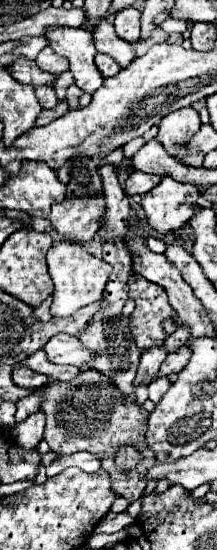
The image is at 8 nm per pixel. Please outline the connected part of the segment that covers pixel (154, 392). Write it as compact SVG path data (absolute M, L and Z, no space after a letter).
M157 377L147 389L149 389L149 399L153 401L153 403L159 403L161 401L161 397L165 395L165 391L169 389L169 379L167 377Z

